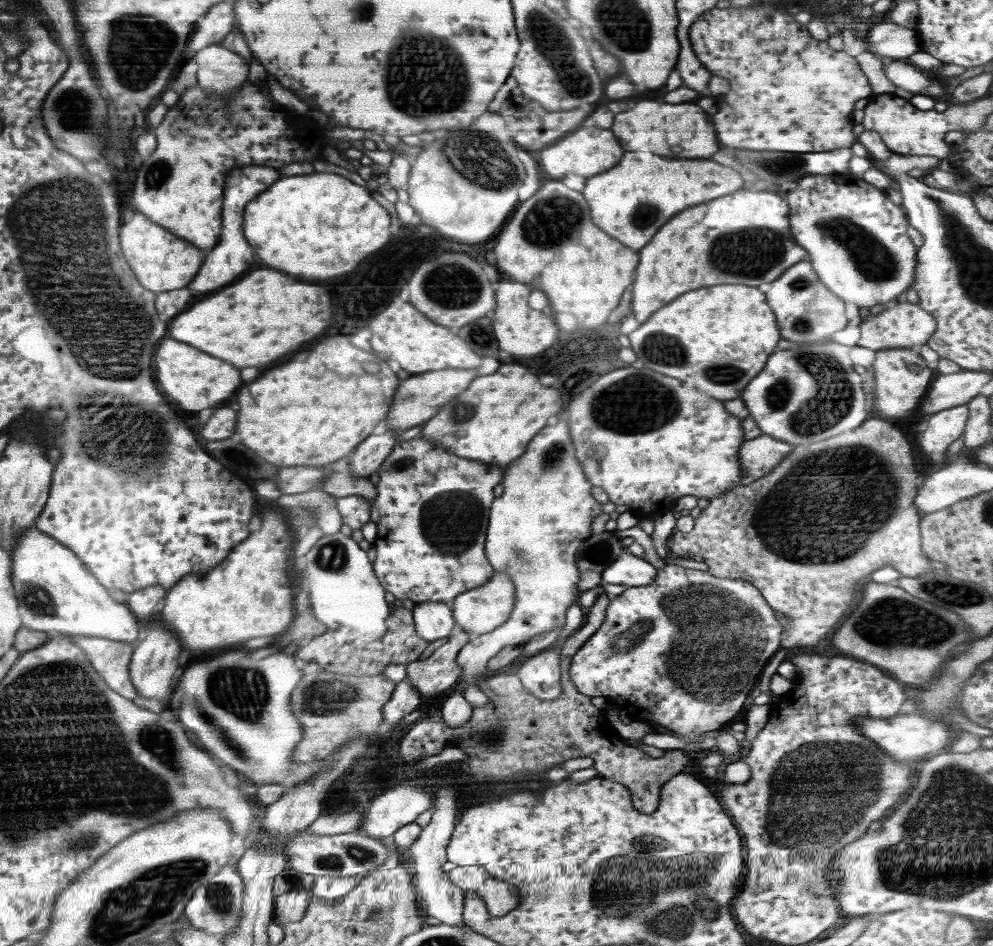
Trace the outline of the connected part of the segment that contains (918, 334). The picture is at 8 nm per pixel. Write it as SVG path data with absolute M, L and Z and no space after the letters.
M894 302L877 315L870 315L862 319L859 324L861 333L857 342L858 346L878 352L884 349L913 348L923 345L936 332L936 319L927 310L922 310L920 305L910 302Z

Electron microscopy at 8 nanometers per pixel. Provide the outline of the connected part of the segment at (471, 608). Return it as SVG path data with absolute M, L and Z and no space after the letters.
M495 572L484 586L467 590L453 598L450 602L452 618L456 624L460 624L462 631L466 631L471 636L489 633L508 621L514 609L516 591L508 574Z

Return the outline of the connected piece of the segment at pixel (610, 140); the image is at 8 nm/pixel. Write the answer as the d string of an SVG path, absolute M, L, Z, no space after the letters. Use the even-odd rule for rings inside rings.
M579 128L574 134L560 140L558 144L542 150L540 152L540 162L542 164L537 163L538 168L544 168L544 172L550 174L552 178L562 180L566 174L578 174L587 179L592 175L612 168L616 162L620 162L622 154L624 154L624 150L620 148L618 140L614 138L614 134L610 130L604 130L604 128Z

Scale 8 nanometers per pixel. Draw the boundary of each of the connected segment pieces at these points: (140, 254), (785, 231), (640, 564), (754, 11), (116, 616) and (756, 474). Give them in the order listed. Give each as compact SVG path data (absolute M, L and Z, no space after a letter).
M132 212L131 220L124 223L120 228L120 240L123 246L123 255L128 264L135 271L136 276L140 274L140 282L148 286L148 290L160 293L176 288L184 288L192 282L196 272L200 270L200 264L204 260L204 254L200 252L200 247L191 242L184 242L178 235L172 234L166 227L152 222L141 212Z
M742 188L714 200L712 204L700 204L676 214L670 222L666 222L656 236L639 250L636 281L632 284L632 304L634 316L639 323L646 322L656 310L666 306L680 294L688 290L696 290L698 286L716 286L720 282L736 282L746 286L760 286L774 282L786 268L800 262L808 254L799 245L790 230L788 218L788 202L776 192L756 192L750 188Z
M624 554L604 570L600 587L603 584L622 584L627 588L628 586L646 586L654 579L656 579L656 568L652 564L638 556Z
M767 2L755 4L751 7L728 7L719 9L714 7L700 14L698 18L690 25L689 30L690 44L692 50L696 54L696 58L712 74L726 78L730 82L730 92L726 92L726 96L720 96L720 108L714 114L714 126L716 126L716 134L720 144L728 146L728 148L746 148L746 150L780 150L780 152L816 152L816 150L836 150L836 148L844 148L844 146L852 146L856 142L856 135L852 131L855 125L854 112L856 102L862 98L867 99L872 94L872 88L868 79L863 74L861 67L856 61L856 57L852 57L845 51L836 51L832 49L827 41L818 41L811 37L807 25L796 22L795 16L775 8Z
M35 526L23 530L19 540L12 547L11 577L14 583L16 598L19 601L19 613L22 615L23 628L40 632L62 632L64 636L96 636L133 643L138 636L138 625L135 614L128 610L129 606L120 604L110 598L106 587L91 574L90 568L75 551L64 546L55 538L40 532Z
M762 433L740 445L741 484L746 486L767 474L795 447Z

